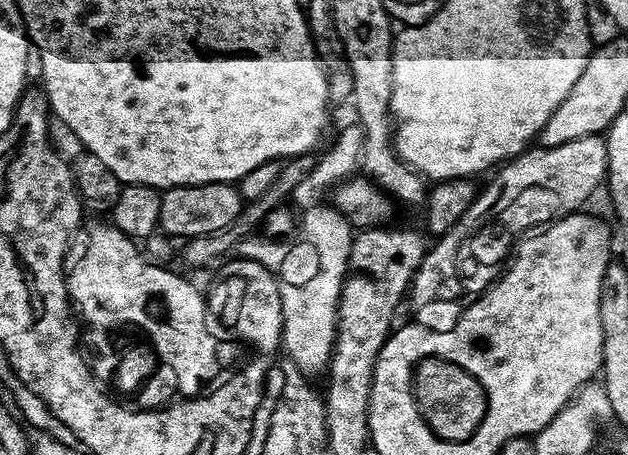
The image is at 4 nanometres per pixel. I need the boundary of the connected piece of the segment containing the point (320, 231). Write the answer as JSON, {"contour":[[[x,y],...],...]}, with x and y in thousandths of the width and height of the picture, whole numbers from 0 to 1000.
{"contour":[[[516,448],[516,453],[497,453],[486,466],[484,479],[481,470],[481,486],[475,497],[475,516],[478,525],[473,527],[467,541],[446,541],[452,536],[433,536],[439,541],[420,541],[417,525],[412,519],[400,519],[384,530],[379,541],[379,554],[382,549],[381,565],[389,571],[400,571],[403,576],[416,576],[422,589],[430,596],[432,602],[439,604],[439,618],[446,622],[446,657],[449,659],[449,695],[452,697],[452,732],[449,736],[449,769],[457,785],[470,798],[470,802],[481,815],[495,818],[495,813],[514,815],[521,807],[529,785],[529,756],[535,749],[535,712],[538,705],[538,666],[541,659],[541,637],[548,629],[548,613],[554,600],[554,565],[561,552],[561,525],[564,521],[562,499],[554,495],[554,488],[548,479],[546,470],[540,470],[537,462],[529,459],[527,451]]]}

